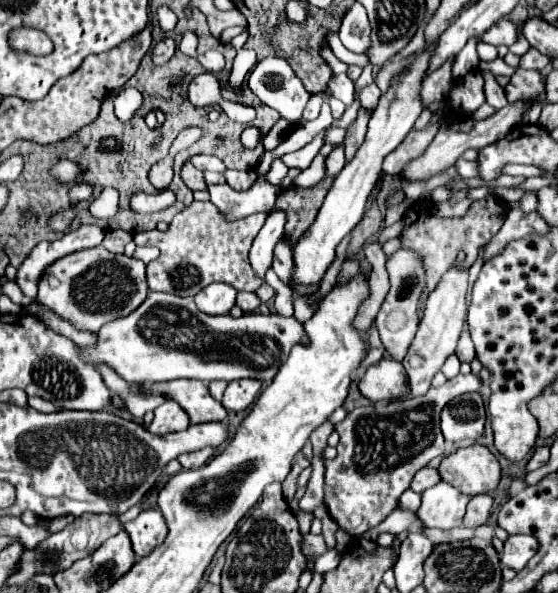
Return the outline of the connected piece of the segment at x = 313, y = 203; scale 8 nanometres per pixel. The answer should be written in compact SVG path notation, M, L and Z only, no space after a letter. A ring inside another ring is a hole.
M321 179L321 183L317 183L315 187L309 187L309 189L291 187L279 193L275 209L283 209L283 213L287 215L283 237L291 241L291 247L295 247L295 241L299 241L299 237L307 231L307 227L315 219L329 187L331 187L331 181Z

